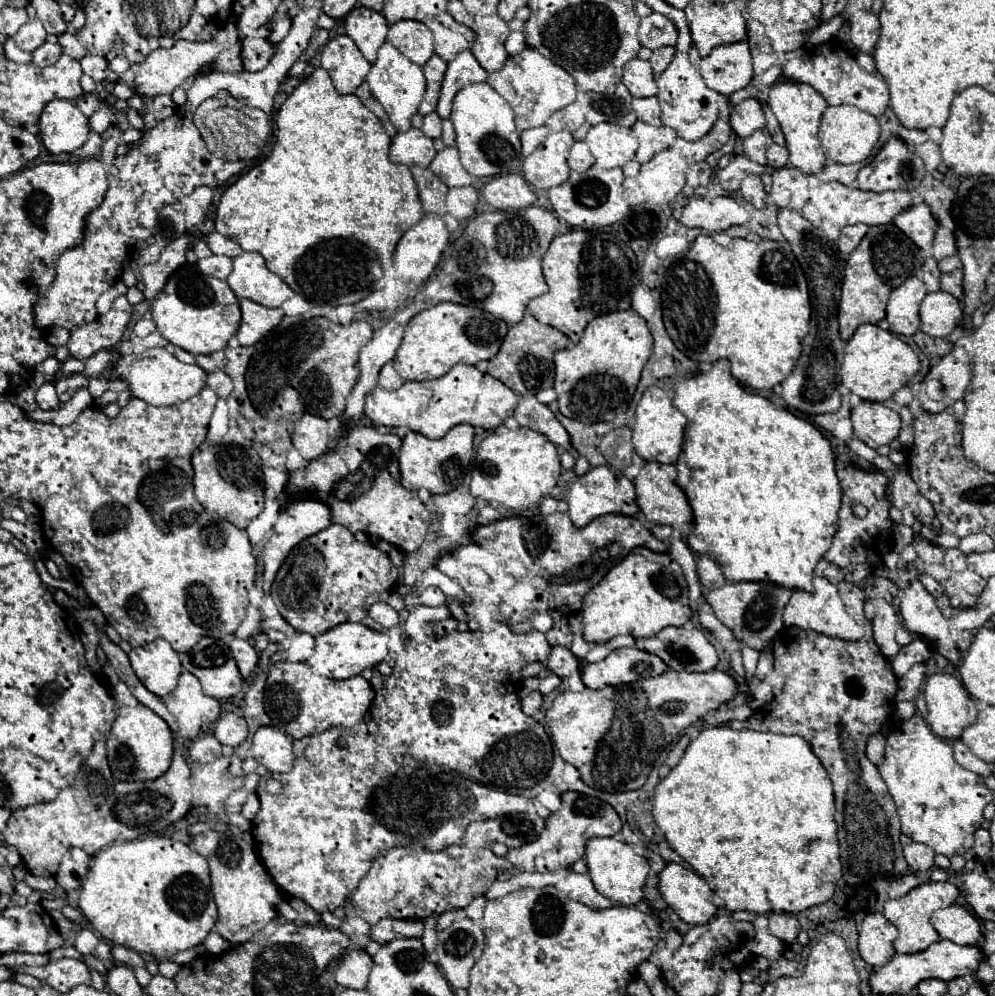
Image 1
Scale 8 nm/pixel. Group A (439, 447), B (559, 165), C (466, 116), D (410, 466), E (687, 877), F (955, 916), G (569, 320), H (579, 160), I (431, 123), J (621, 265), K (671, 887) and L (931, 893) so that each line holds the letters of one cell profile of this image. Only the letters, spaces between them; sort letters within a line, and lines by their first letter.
A D
B
C
E K
F
G J
H
I
L

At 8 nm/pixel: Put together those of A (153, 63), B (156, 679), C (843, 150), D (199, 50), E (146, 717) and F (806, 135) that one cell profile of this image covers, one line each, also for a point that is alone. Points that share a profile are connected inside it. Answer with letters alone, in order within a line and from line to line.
A D
B
C
E
F

